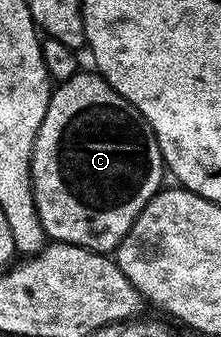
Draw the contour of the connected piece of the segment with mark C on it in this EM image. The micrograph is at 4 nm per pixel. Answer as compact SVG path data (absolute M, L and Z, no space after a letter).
M80 71L76 75L72 75L72 79L61 82L53 90L50 102L48 103L48 109L44 114L44 121L40 124L39 133L35 139L35 147L32 151L31 187L35 195L36 211L39 212L40 223L43 224L47 238L51 242L59 241L60 243L75 245L76 247L84 247L93 253L110 255L117 250L118 244L124 239L124 235L128 235L128 231L132 227L132 223L136 223L140 211L144 211L146 204L157 195L159 189L163 188L164 181L162 181L162 173L164 177L164 162L156 135L150 130L149 123L143 119L135 105L128 103L128 99L124 99L119 95L102 78L101 73L97 71L89 72Z

